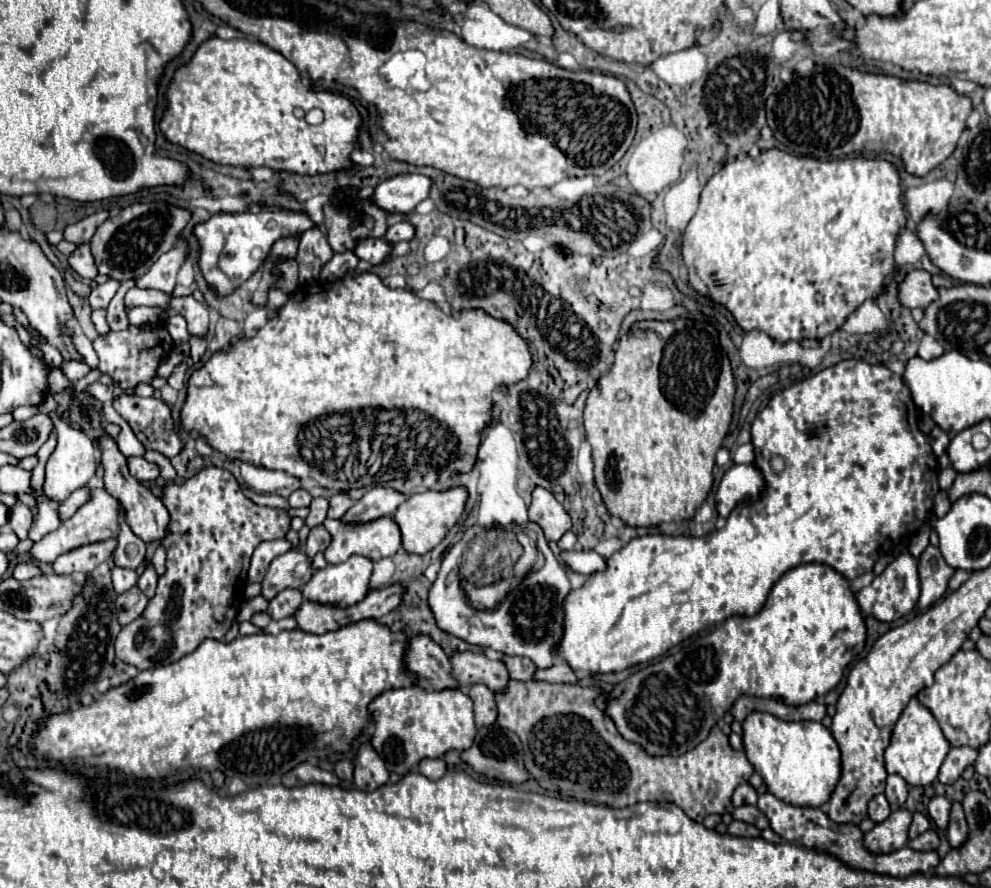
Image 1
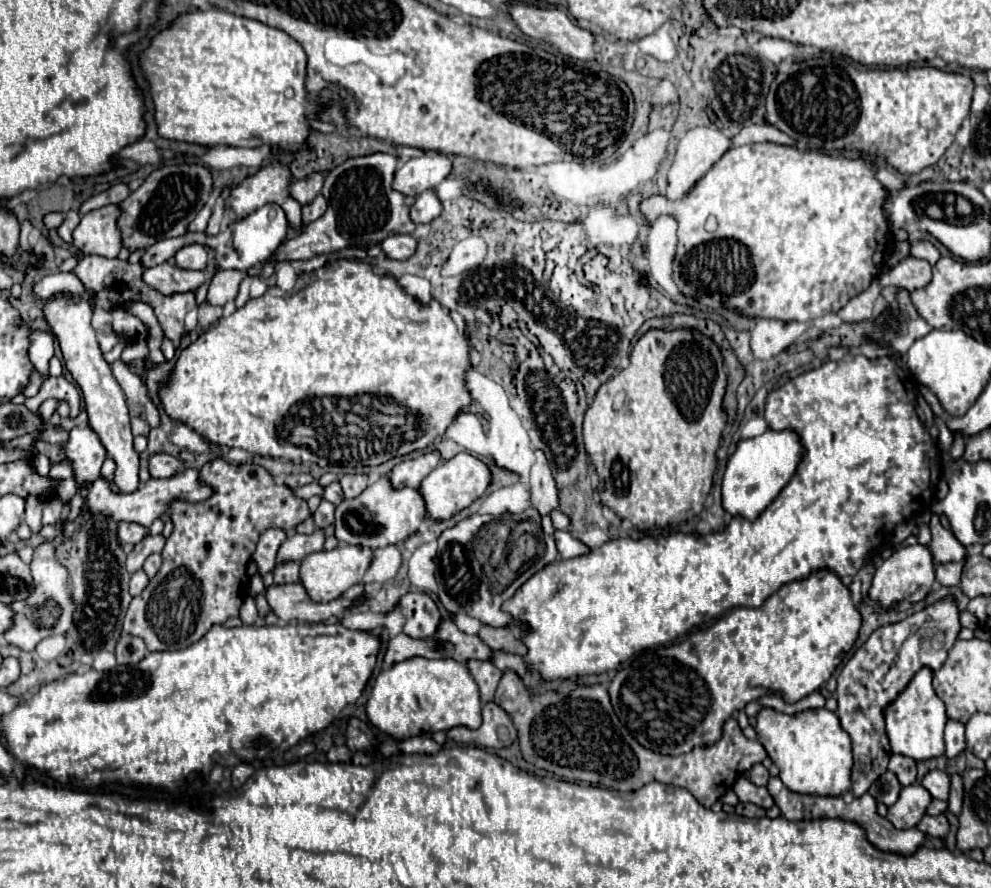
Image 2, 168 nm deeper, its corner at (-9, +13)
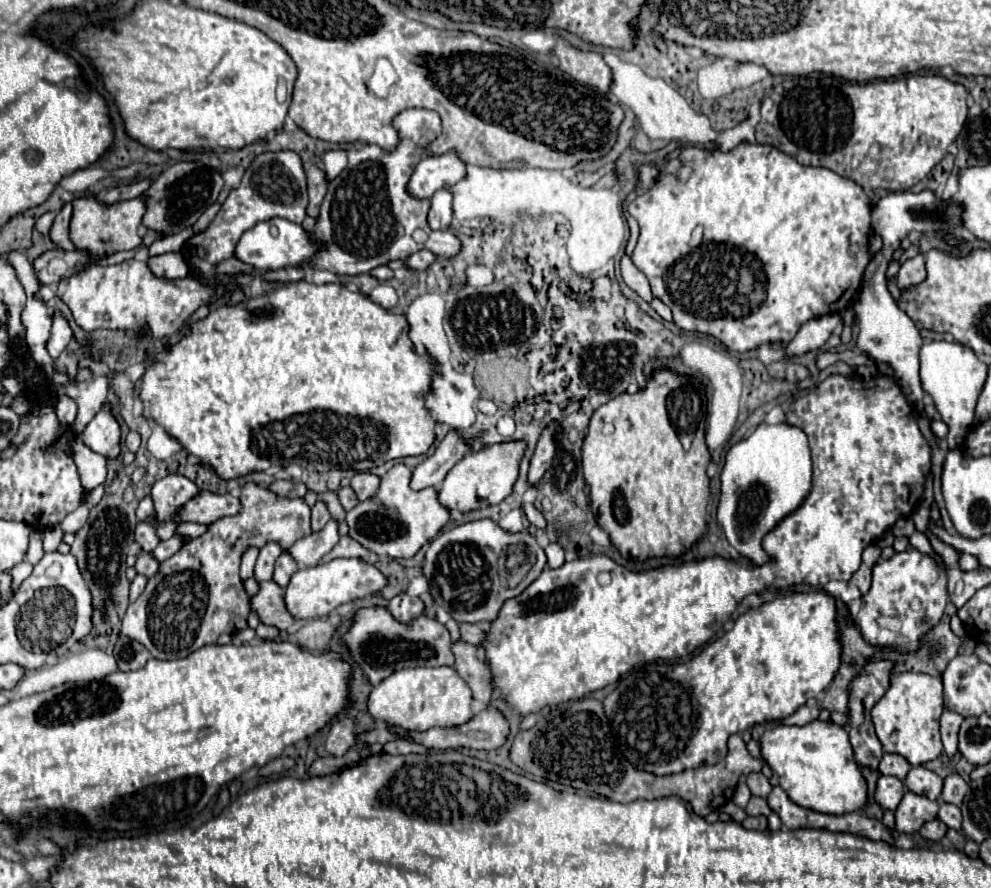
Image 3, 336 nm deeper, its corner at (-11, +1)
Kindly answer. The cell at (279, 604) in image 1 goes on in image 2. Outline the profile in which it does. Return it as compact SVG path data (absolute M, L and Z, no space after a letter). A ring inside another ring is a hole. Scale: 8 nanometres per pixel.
M286 562L274 568L274 582L300 582L300 562Z

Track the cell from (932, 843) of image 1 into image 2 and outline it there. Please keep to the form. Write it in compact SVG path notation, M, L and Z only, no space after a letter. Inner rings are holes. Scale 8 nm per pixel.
M940 814L940 816L924 816L920 822L918 822L918 826L916 826L920 832L924 832L926 836L938 836L938 838L944 838L946 834L948 834L948 830L950 830L950 826L948 826L948 820L946 820L946 816L944 814Z

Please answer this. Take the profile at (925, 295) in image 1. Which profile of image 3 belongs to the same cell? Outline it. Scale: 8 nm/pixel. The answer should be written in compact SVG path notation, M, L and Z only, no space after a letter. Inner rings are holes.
M922 254L906 260L906 262L900 266L898 274L896 274L896 282L898 282L898 288L900 288L900 290L906 290L906 288L910 288L910 286L916 286L916 284L920 284L924 278L926 278L926 268L924 268L924 256L922 256Z

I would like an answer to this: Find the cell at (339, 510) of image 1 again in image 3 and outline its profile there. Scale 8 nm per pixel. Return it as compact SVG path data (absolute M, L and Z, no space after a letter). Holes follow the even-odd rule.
M356 472L356 474L352 476L352 488L354 488L354 492L356 492L356 496L358 496L360 502L372 498L372 496L376 494L378 486L380 486L380 478L378 478L376 474Z

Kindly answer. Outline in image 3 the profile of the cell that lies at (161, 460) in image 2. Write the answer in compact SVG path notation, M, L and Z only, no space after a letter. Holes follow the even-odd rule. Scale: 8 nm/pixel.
M168 474L152 486L150 496L154 500L156 516L160 518L156 526L160 540L174 536L178 522L172 522L172 514L176 514L176 510L180 510L188 498L196 498L196 494L200 494L198 486L180 474Z

